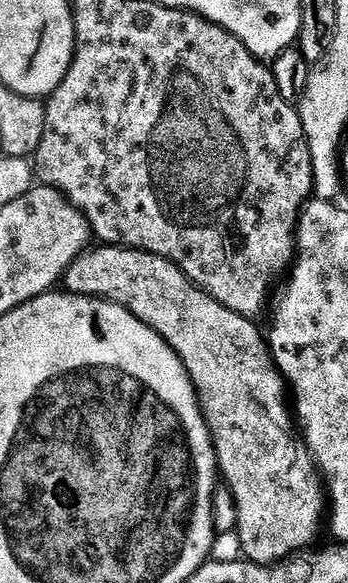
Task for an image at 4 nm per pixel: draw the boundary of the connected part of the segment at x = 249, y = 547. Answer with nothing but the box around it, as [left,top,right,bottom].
[63,244,327,567]

